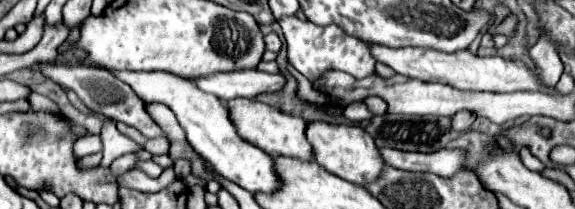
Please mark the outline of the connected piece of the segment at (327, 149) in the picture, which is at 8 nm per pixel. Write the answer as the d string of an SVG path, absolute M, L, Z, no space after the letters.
M314 121L314 123L308 123L306 137L314 147L316 163L320 163L328 171L332 171L334 175L338 175L350 183L366 187L368 183L374 183L386 167L374 139L358 125L344 125L344 123L336 125L336 123Z

